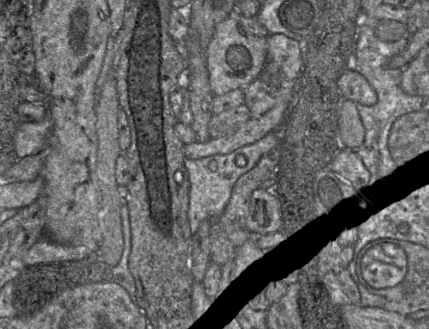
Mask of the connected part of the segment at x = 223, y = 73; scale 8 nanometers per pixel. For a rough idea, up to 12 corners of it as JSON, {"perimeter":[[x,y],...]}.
{"perimeter":[[220,22],[207,48],[214,96],[262,72],[267,38]]}

